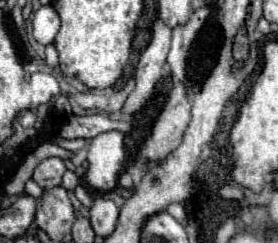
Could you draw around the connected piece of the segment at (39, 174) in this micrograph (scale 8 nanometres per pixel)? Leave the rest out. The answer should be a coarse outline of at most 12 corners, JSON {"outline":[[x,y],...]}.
{"outline":[[60,158],[42,160],[32,180],[44,188],[60,186],[66,166]]}

